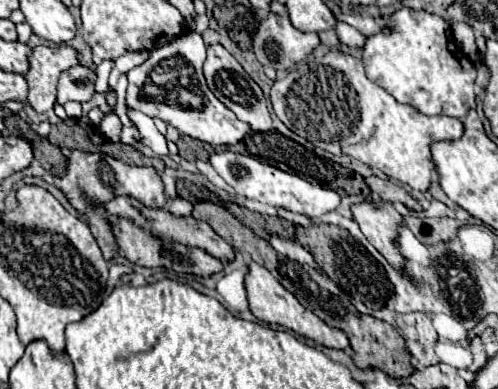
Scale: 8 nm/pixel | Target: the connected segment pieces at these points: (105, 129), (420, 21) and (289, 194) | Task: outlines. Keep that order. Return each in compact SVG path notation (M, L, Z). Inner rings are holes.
M109 113L109 115L103 119L99 131L101 131L101 135L103 135L107 141L117 143L117 141L119 141L119 131L121 131L121 121L119 121L119 117L117 117L115 113Z
M401 9L391 17L387 17L387 23L391 25L393 33L373 35L367 39L367 45L363 47L363 65L371 81L383 87L399 103L411 105L423 115L449 115L463 119L469 109L475 109L477 69L457 47L457 43L453 41L451 27L439 15L431 15L427 11L415 11L415 9Z
M225 151L225 153L211 155L209 163L239 195L243 195L247 199L255 199L255 201L271 205L271 207L277 207L277 209L289 209L293 213L301 213L307 217L321 217L321 215L333 211L341 203L341 197L335 191L325 189L321 185L313 185L297 175L289 175L289 173L285 173L277 167L271 167L269 163L263 163L251 155L245 157L239 153Z

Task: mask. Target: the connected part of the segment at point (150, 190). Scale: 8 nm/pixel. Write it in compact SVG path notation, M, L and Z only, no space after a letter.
M71 151L67 159L69 159L67 175L61 179L55 179L55 185L61 189L61 193L71 203L71 207L83 217L85 225L91 229L93 237L97 239L97 243L103 251L103 257L107 261L111 261L115 255L119 255L119 245L115 241L115 235L113 235L111 223L107 219L107 213L103 209L103 203L111 201L117 195L129 195L129 197L135 197L137 201L141 201L149 209L161 209L161 207L165 207L163 181L153 167L131 167L131 165L125 165L103 153Z

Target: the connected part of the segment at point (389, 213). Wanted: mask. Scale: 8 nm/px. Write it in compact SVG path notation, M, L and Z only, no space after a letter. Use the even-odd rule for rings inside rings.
M361 203L351 207L355 221L373 247L397 269L405 269L405 257L397 247L397 231L403 225L401 213L391 203Z

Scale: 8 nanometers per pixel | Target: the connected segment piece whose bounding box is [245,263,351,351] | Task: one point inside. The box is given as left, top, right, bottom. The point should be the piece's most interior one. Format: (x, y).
(269, 301)

